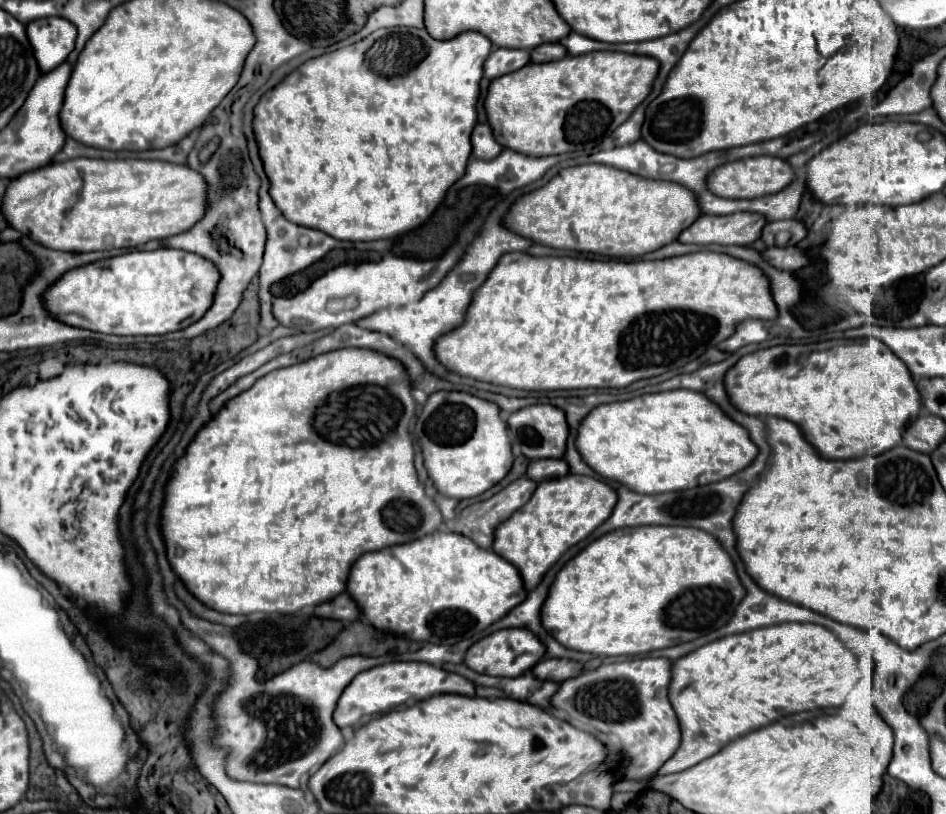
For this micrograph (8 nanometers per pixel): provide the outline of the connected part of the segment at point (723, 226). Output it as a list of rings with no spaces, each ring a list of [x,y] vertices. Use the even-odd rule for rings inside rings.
[[[734,212],[728,216],[700,216],[680,234],[684,244],[738,244],[756,242],[766,226],[766,218],[756,212]]]

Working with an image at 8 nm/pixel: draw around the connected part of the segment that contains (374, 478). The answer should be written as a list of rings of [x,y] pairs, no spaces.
[[[342,348],[322,356],[314,356],[296,366],[286,366],[260,378],[250,390],[232,398],[220,414],[210,420],[188,446],[186,454],[174,468],[166,486],[166,502],[162,510],[162,532],[168,548],[168,560],[174,572],[184,580],[188,590],[206,606],[226,614],[250,612],[280,612],[294,614],[304,606],[318,606],[346,592],[352,564],[366,552],[382,550],[394,544],[406,544],[432,534],[442,526],[442,514],[434,500],[426,496],[424,484],[418,480],[414,468],[414,440],[410,436],[410,422],[416,414],[416,400],[412,398],[410,376],[406,376],[404,402],[404,364],[382,352],[370,348]]]

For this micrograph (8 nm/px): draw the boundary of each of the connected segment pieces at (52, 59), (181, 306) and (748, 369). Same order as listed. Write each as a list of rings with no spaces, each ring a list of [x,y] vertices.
[[[40,18],[26,26],[34,56],[42,72],[54,70],[74,50],[76,26],[64,18]]]
[[[160,248],[152,252],[128,252],[116,258],[74,268],[74,272],[66,272],[66,276],[62,276],[60,282],[50,286],[50,290],[44,296],[44,302],[52,316],[56,316],[58,320],[92,332],[120,336],[168,334],[194,324],[206,314],[206,310],[214,302],[218,280],[220,272],[210,260],[204,260],[202,256],[186,250]]]
[[[858,338],[858,340],[827,340],[814,344],[784,344],[784,346],[772,346],[772,348],[764,348],[758,350],[754,354],[742,356],[742,360],[738,360],[738,364],[734,368],[730,368],[730,372],[726,374],[726,390],[730,392],[730,400],[734,400],[734,406],[738,410],[742,410],[744,414],[752,414],[752,416],[782,416],[788,420],[794,420],[802,432],[806,432],[806,438],[810,440],[810,444],[816,444],[818,452],[822,452],[822,456],[826,458],[836,458],[836,460],[846,460],[846,458],[862,458],[862,456],[878,456],[890,448],[894,448],[896,444],[900,444],[902,434],[906,430],[906,422],[914,422],[914,418],[920,414],[922,410],[922,396],[912,380],[910,370],[906,368],[906,364],[880,340],[876,338]]]

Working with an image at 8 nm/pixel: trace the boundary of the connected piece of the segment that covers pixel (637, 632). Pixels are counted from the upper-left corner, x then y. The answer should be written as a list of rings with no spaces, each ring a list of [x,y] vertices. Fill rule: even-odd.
[[[640,526],[640,528],[624,528],[624,530],[614,530],[610,534],[604,534],[602,538],[594,540],[592,544],[588,544],[578,556],[574,556],[556,576],[550,594],[546,598],[546,604],[542,606],[542,624],[548,632],[552,632],[556,636],[556,640],[560,644],[564,644],[566,648],[572,650],[580,650],[580,652],[590,652],[590,654],[598,654],[598,656],[636,656],[636,654],[646,654],[652,650],[660,650],[660,648],[670,648],[670,646],[678,646],[690,640],[700,638],[702,634],[708,634],[712,630],[718,630],[720,626],[724,626],[736,606],[740,604],[740,600],[744,598],[746,588],[742,586],[734,562],[732,558],[726,554],[726,550],[722,548],[722,544],[718,540],[714,540],[714,536],[710,536],[708,532],[700,530],[700,528],[686,528],[686,526]]]

